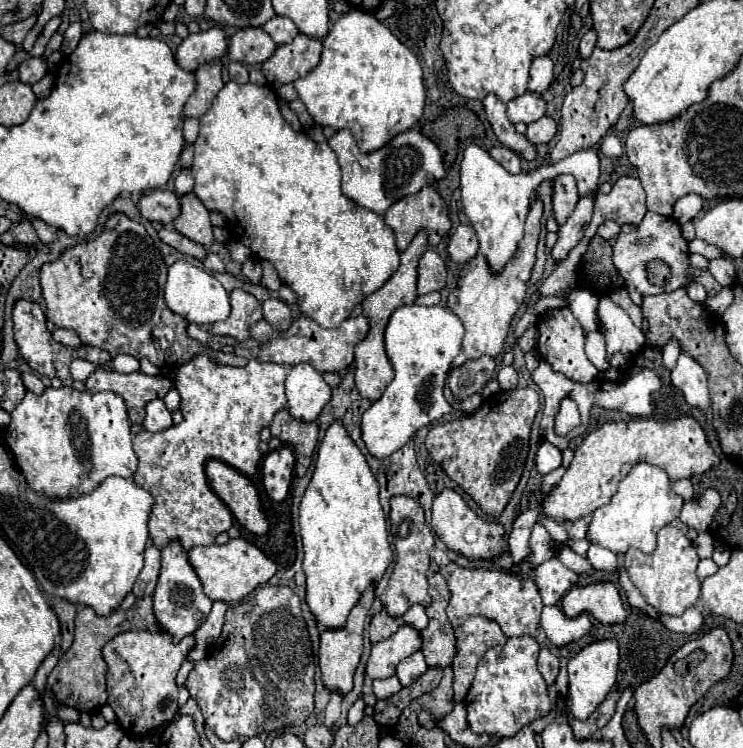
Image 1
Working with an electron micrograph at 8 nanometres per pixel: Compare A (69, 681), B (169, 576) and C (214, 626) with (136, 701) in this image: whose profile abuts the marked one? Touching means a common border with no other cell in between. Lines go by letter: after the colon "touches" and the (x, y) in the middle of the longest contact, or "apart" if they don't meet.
A: touches (106, 661)
B: touches (173, 637)
C: touches (193, 647)

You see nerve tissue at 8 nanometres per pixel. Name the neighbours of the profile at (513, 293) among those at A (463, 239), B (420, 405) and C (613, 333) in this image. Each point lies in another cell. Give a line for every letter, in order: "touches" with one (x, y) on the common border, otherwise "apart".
A: touches (471, 259)
B: touches (463, 335)
C: apart

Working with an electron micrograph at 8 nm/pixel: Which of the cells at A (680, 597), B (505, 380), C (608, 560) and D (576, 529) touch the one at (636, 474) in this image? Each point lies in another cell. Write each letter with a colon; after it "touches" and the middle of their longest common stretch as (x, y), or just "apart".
A: touches (655, 543)
B: apart
C: touches (604, 547)
D: touches (587, 528)

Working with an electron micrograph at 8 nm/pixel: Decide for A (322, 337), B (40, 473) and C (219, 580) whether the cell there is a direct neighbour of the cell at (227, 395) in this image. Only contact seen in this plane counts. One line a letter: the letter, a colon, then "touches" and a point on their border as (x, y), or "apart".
A: touches (283, 364)
B: touches (136, 466)
C: touches (201, 545)

